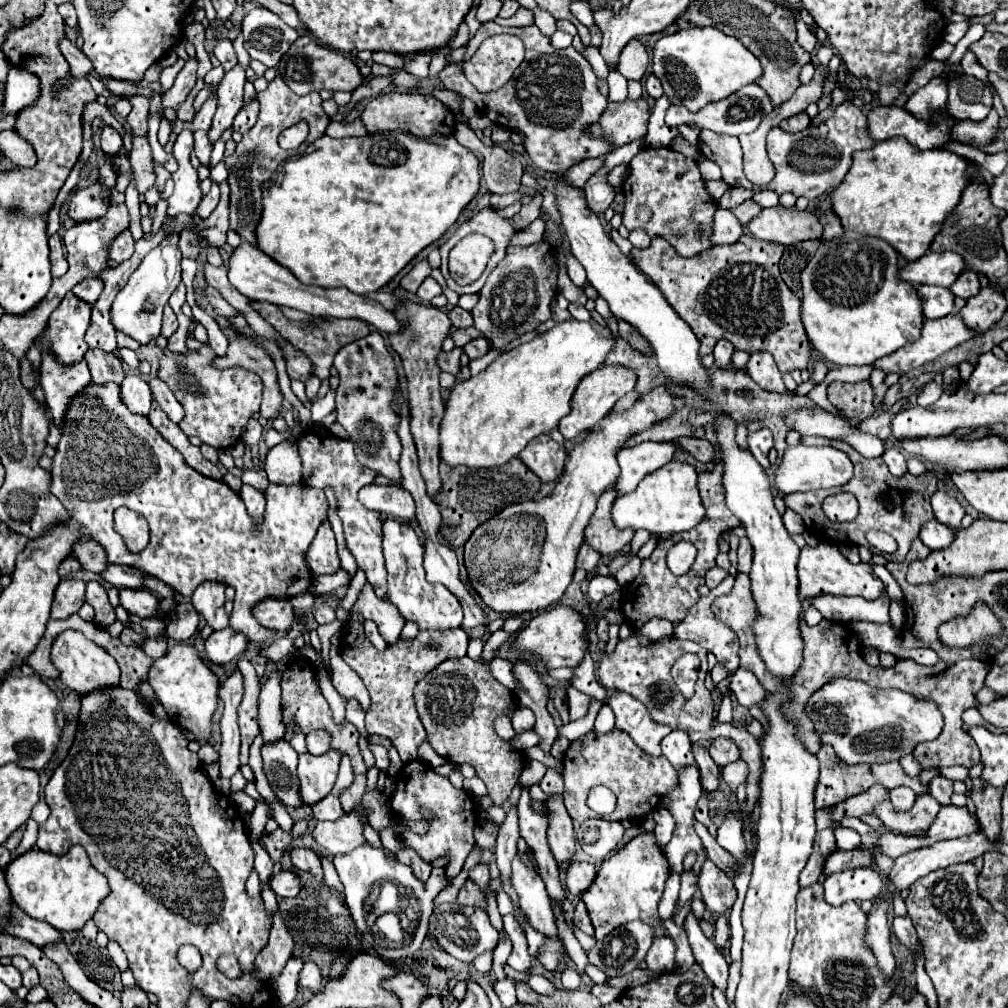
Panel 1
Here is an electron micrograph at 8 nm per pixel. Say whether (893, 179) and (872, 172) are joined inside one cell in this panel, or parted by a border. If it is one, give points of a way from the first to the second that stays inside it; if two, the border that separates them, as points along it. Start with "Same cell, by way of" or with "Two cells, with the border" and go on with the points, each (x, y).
Same cell, by way of (883, 176)

